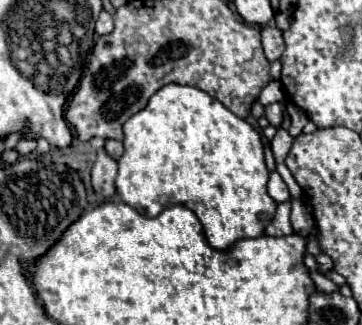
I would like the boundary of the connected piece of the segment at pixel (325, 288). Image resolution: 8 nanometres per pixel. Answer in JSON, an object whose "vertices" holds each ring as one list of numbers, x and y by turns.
{"vertices":[[314,271,312,273,312,281,316,283,316,289,320,289,322,293,338,293,340,291,340,287,336,285,336,283,332,283,326,275,322,275,322,273,318,273,318,271]]}

